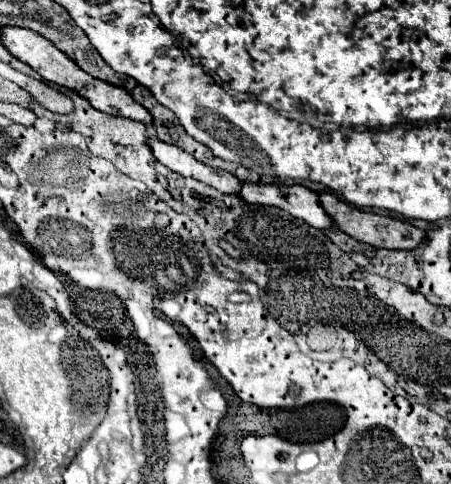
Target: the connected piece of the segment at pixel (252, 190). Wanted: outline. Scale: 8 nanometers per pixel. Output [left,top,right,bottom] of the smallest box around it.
[240,184,336,230]

